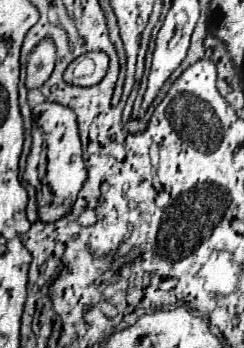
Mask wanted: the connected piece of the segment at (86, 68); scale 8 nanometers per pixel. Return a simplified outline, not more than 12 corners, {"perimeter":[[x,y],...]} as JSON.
{"perimeter":[[88,52],[68,65],[64,81],[90,87],[108,71],[108,55]]}

